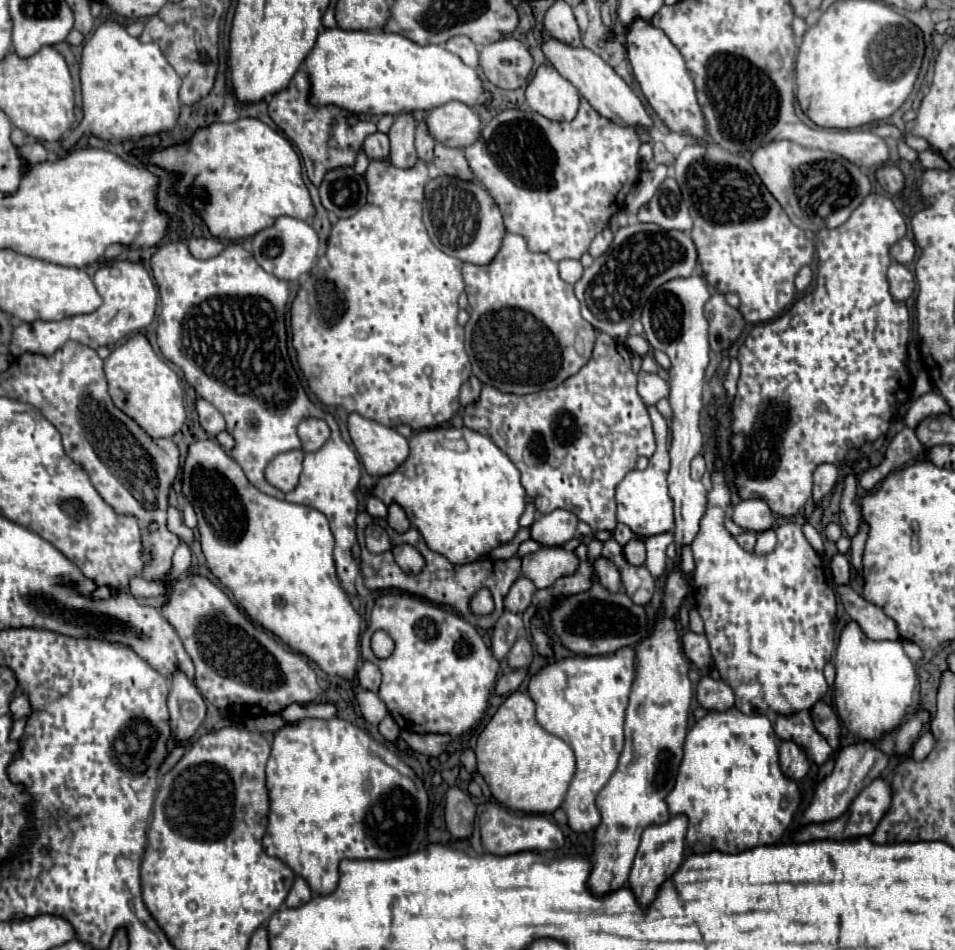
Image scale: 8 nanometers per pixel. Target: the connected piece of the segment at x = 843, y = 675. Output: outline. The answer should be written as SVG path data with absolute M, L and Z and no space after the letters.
M851 621L839 637L835 671L834 705L845 729L855 739L877 741L903 725L913 707L917 673L901 641L873 641L855 621Z

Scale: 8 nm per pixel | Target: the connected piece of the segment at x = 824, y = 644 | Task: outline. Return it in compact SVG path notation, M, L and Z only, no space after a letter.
M715 459L711 473L711 491L707 493L707 511L701 517L701 529L691 543L695 569L691 573L697 611L705 623L705 635L711 645L715 667L721 679L735 693L735 707L747 715L795 715L809 711L827 691L823 667L835 651L835 593L827 585L821 557L805 539L801 525L785 523L779 527L779 549L757 555L739 547L735 537L725 531L725 511L731 505L731 487L723 461Z

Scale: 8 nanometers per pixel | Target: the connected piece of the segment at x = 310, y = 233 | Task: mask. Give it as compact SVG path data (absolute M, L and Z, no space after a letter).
M279 217L273 227L263 229L253 237L253 257L257 259L257 263L267 273L273 273L283 281L295 281L303 273L309 273L317 259L317 251L319 239L315 235L315 229L307 221L295 217Z

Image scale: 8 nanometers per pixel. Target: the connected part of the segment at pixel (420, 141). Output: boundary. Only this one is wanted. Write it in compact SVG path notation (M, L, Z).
M419 121L417 133L415 133L415 149L417 149L419 159L425 163L431 163L433 161L433 147L435 147L435 141L427 131L425 121Z

